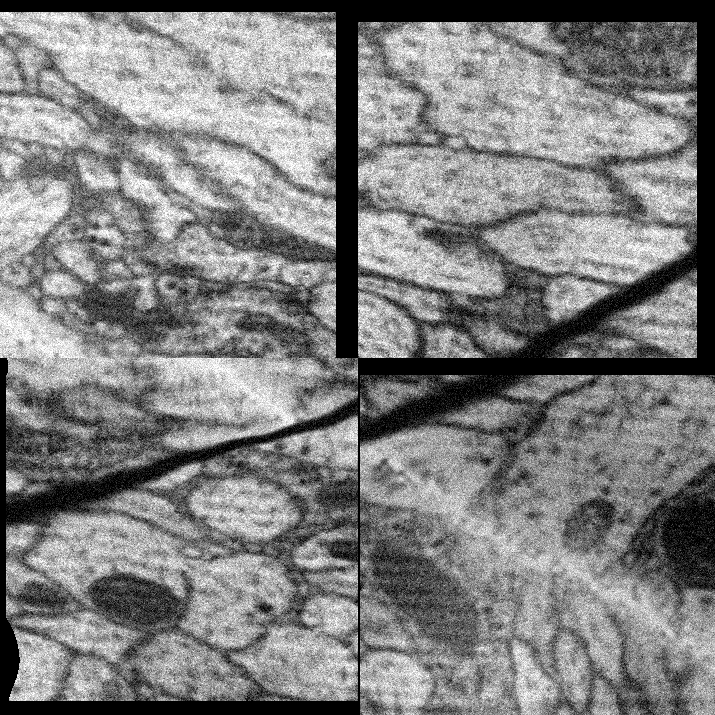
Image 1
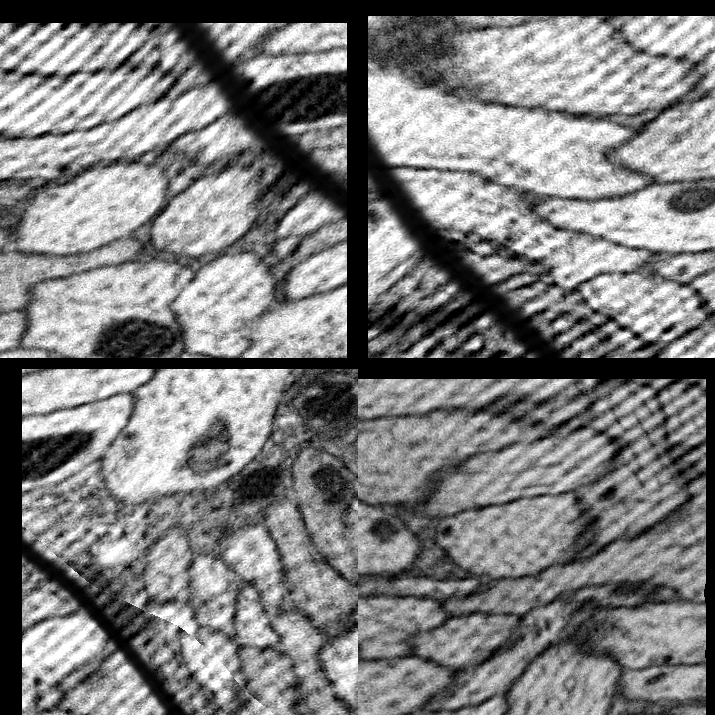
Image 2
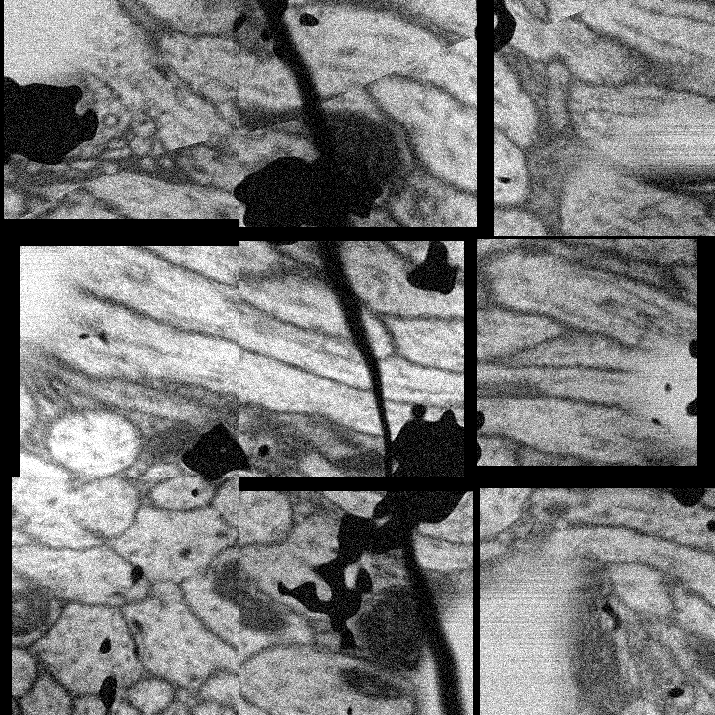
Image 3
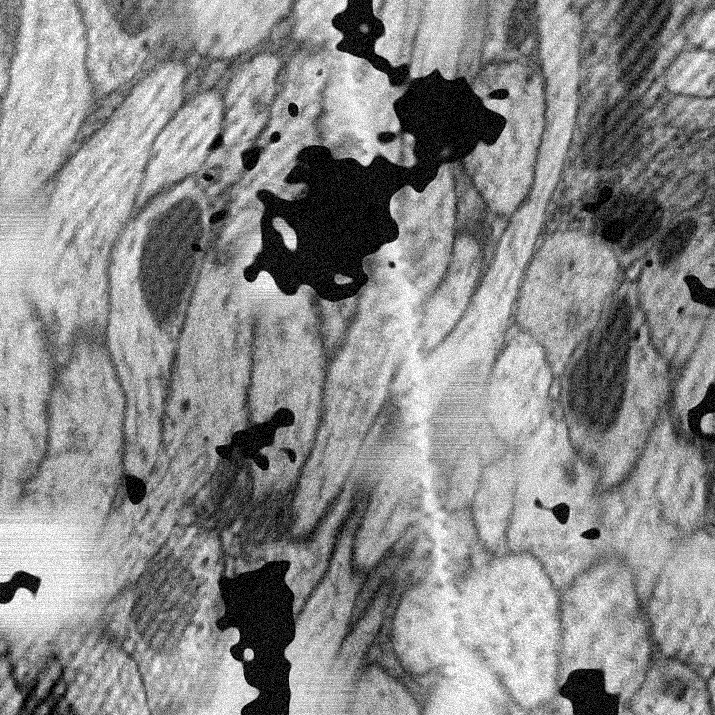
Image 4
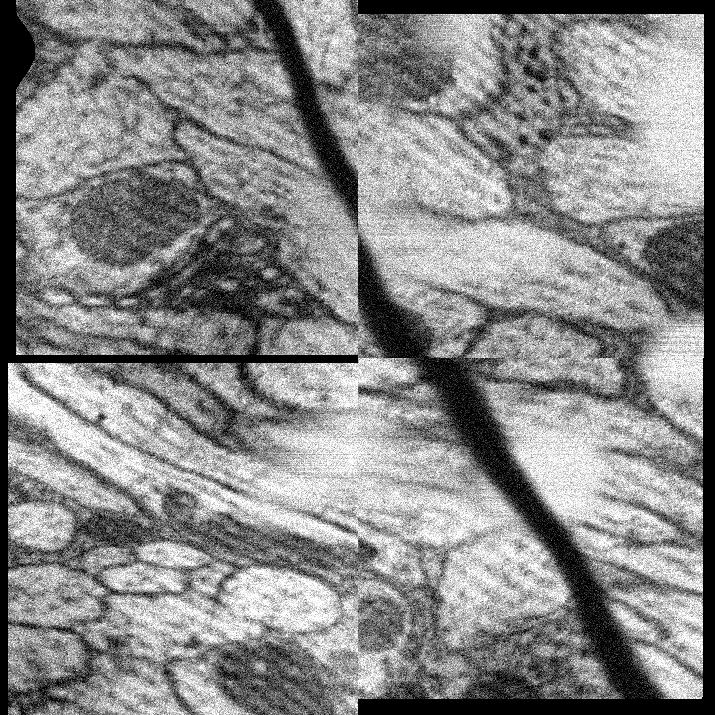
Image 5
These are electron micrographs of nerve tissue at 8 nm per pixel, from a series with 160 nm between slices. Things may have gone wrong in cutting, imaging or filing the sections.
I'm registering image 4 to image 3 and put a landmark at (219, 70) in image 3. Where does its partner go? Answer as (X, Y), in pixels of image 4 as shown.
(137, 449)

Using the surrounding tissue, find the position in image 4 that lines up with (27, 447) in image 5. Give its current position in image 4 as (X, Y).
(337, 657)

